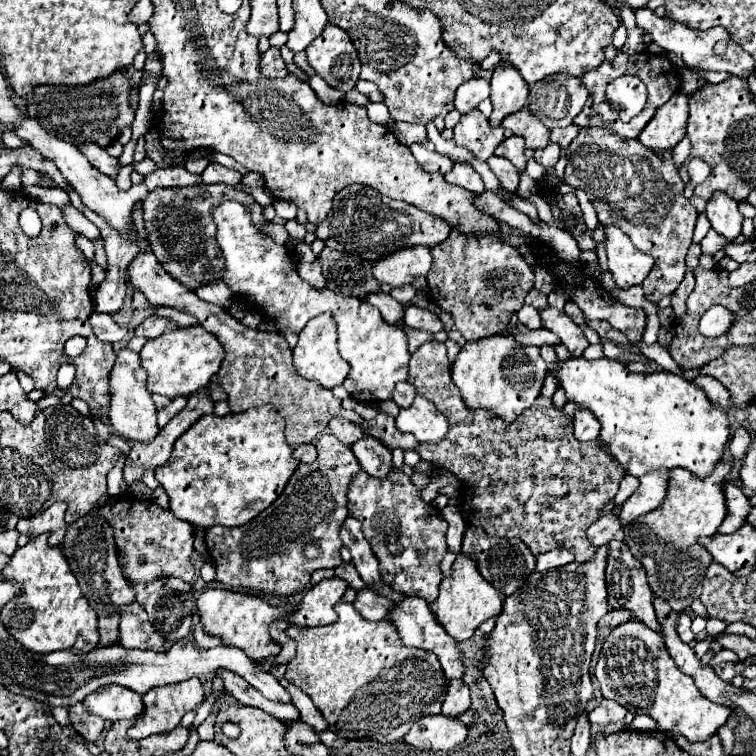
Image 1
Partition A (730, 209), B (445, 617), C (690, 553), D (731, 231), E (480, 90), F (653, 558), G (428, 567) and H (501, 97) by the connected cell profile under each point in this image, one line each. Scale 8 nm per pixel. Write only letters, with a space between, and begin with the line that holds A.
A D
B
C F
E
G
H

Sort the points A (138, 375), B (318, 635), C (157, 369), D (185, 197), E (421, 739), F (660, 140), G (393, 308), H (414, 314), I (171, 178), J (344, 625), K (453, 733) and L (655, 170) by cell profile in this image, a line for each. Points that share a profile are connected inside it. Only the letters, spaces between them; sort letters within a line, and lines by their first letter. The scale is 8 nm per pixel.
A
B J
C
D
E K
F
G
H
I
L

